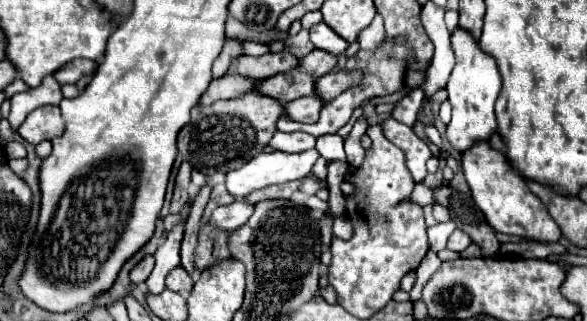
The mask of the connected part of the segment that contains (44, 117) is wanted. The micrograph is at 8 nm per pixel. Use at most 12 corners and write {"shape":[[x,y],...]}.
{"shape":[[59,106],[35,108],[17,132],[31,144],[65,130]]}

